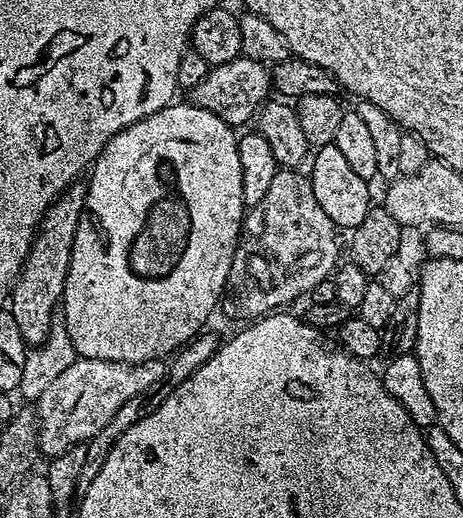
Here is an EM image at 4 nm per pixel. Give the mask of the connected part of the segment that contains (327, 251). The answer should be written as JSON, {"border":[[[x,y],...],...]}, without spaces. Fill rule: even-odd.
{"border":[[[296,169],[277,170],[274,181],[270,185],[270,190],[266,192],[266,197],[262,197],[262,201],[258,201],[258,205],[251,207],[244,216],[244,226],[240,232],[240,244],[236,246],[234,261],[230,265],[230,273],[224,286],[224,294],[218,304],[219,310],[221,312],[224,310],[232,319],[255,321],[265,315],[273,314],[277,309],[287,308],[284,307],[287,303],[292,302],[298,298],[299,295],[307,296],[314,289],[314,285],[318,285],[323,279],[329,278],[338,266],[338,260],[341,258],[339,255],[342,255],[342,243],[336,240],[338,228],[336,224],[330,221],[330,217],[326,217],[326,213],[322,210],[322,205],[318,205],[318,197],[314,197],[311,178],[309,178],[307,174],[299,175],[300,173],[301,172]]]}

